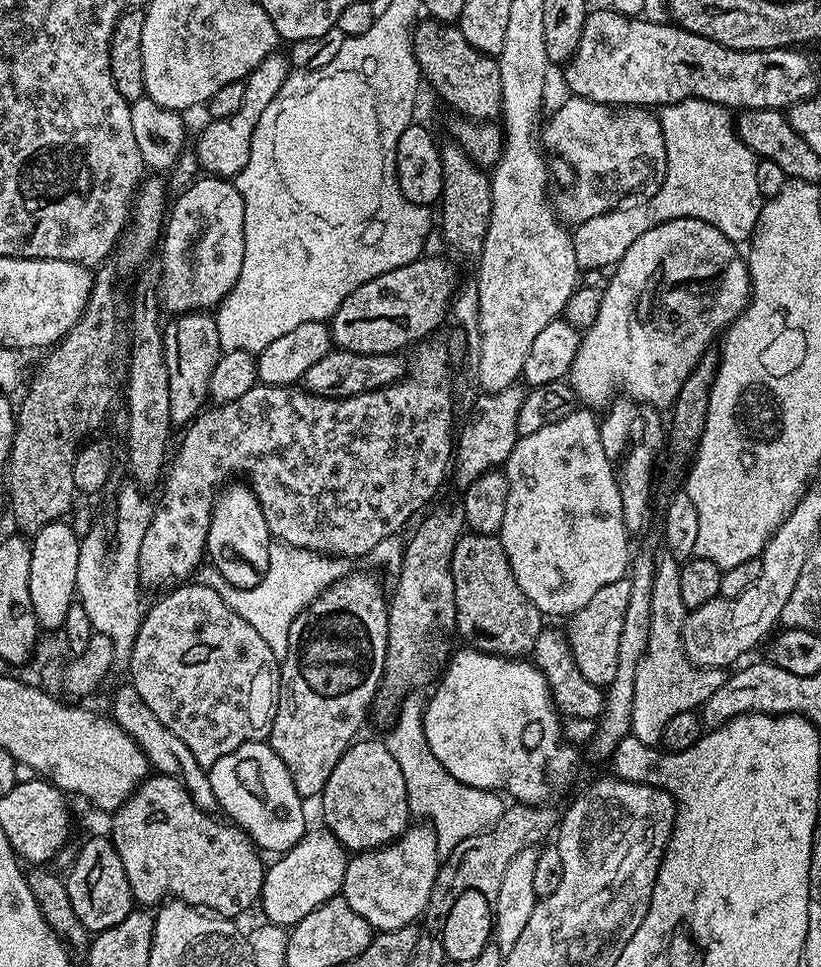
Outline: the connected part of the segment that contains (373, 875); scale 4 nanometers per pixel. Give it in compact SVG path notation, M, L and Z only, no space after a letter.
M409 826L392 843L353 855L348 861L342 895L350 910L362 914L376 932L389 932L407 924L416 924L425 915L442 857L436 848L436 835L431 827L420 827L424 828Z

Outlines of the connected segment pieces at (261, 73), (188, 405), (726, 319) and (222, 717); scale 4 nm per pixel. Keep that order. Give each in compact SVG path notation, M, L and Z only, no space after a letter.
M283 51L272 52L246 78L248 93L242 102L242 110L225 120L207 121L208 125L200 132L200 137L196 140L194 151L196 161L200 163L201 169L205 173L221 178L235 178L240 175L240 171L246 166L250 158L250 142L254 134L254 126L258 126L258 118L262 118L262 110L274 102L278 90L282 88L282 82L286 82L290 71L290 60Z
M211 311L181 312L163 325L164 361L170 384L170 418L173 425L187 426L200 415L209 399L208 387L214 366L220 361L222 349L218 338L216 317Z
M678 218L674 221L662 222L661 225L654 226L653 229L647 230L642 234L626 250L625 256L615 265L612 273L614 273L612 281L608 285L603 285L603 296L601 298L601 306L598 307L597 318L594 319L590 327L583 329L580 345L572 359L572 369L570 369L566 377L567 383L571 384L572 389L575 390L577 401L592 410L607 409L608 405L617 399L618 392L616 392L616 388L621 388L624 391L621 393L629 400L639 400L641 404L651 404L657 410L667 409L675 404L678 398L678 390L682 390L686 378L692 373L696 363L703 358L705 352L713 347L712 339L716 335L717 339L725 329L731 326L744 313L744 307L748 305L752 291L752 279L748 277L748 265L745 257L742 255L741 249L724 237L714 226L694 218Z
M184 582L165 591L156 605L145 611L140 629L132 641L132 676L130 683L142 694L142 702L154 710L154 718L170 734L182 738L186 750L205 770L218 758L238 750L246 742L267 741L272 734L276 697L280 687L281 661L266 646L258 630L238 618L215 590L199 582Z

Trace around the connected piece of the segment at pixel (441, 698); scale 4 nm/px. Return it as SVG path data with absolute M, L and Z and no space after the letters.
M471 646L461 649L449 659L424 705L424 733L434 758L466 786L513 796L517 804L547 805L551 796L562 795L575 782L580 756L577 745L564 740L562 717L552 703L546 678L527 659L491 656Z

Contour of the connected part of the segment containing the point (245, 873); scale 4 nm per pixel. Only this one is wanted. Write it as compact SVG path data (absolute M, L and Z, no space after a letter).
M149 775L111 817L110 839L118 850L118 858L122 858L133 901L137 905L148 906L144 904L159 905L169 898L175 898L225 918L237 918L247 908L255 909L266 871L265 861L260 861L261 853L241 828L223 819L215 820L217 817L213 813L194 806L183 783L175 775L172 776Z

